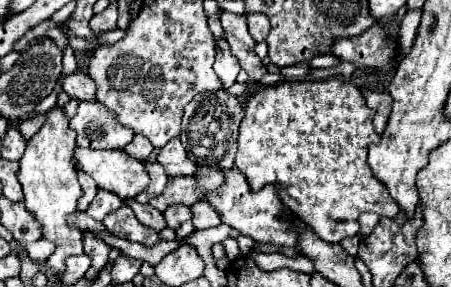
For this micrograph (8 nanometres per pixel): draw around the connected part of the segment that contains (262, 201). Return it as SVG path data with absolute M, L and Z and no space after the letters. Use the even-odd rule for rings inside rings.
M239 170L227 172L225 186L217 194L207 194L207 200L221 214L221 220L225 224L237 228L245 236L251 236L255 242L267 242L273 246L289 246L299 250L299 232L303 232L303 228L309 228L281 202L277 184L269 184L259 192L251 192L247 186L247 178Z

